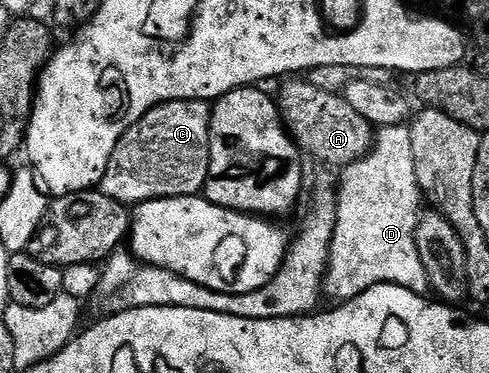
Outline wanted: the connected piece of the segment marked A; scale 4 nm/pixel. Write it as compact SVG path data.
M289 78L284 81L279 95L279 107L281 110L281 122L285 126L286 132L293 137L294 144L301 149L306 157L314 156L317 160L322 160L325 164L338 164L344 166L354 164L364 156L369 155L373 148L375 139L375 128L363 118L363 114L358 114L347 102L344 95L328 92L319 86L315 86L308 78Z

